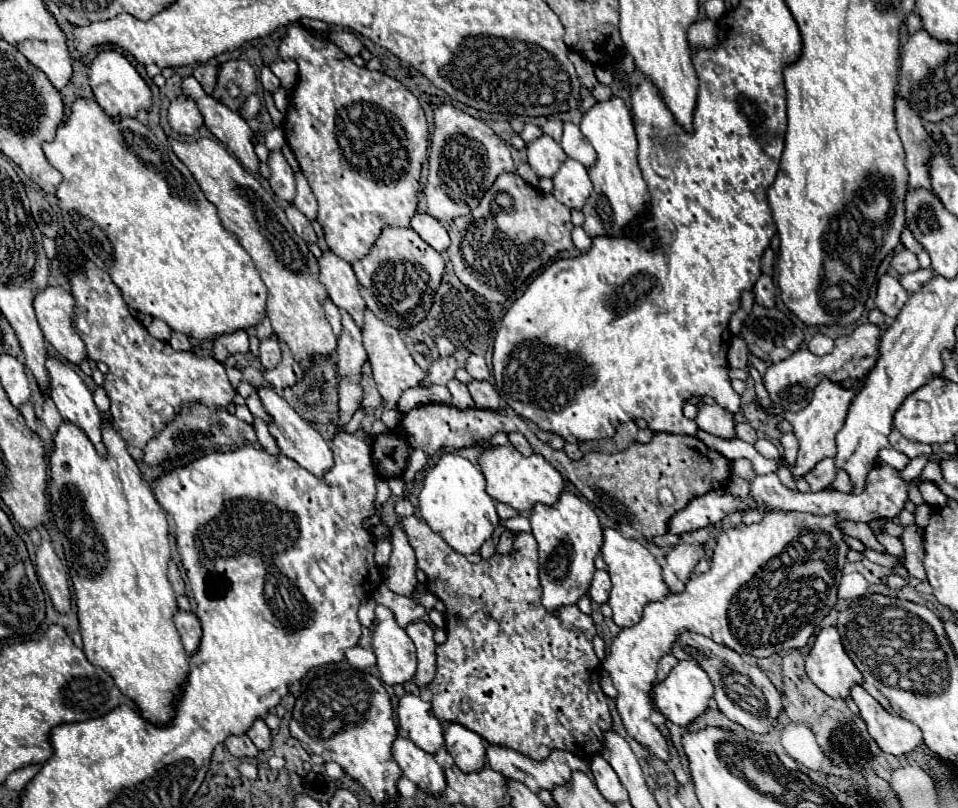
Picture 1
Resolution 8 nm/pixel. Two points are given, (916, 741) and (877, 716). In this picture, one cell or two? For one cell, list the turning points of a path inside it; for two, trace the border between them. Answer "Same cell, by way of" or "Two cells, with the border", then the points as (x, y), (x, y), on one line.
Same cell, by way of (895, 729)

